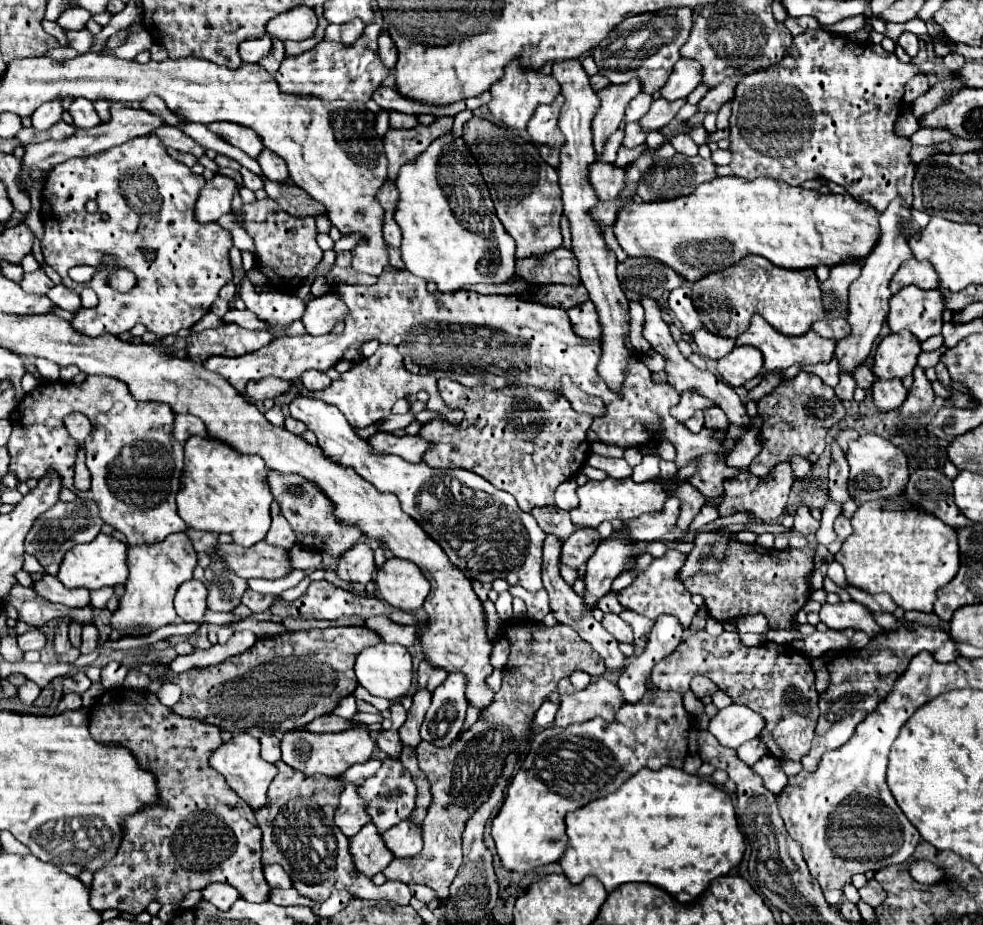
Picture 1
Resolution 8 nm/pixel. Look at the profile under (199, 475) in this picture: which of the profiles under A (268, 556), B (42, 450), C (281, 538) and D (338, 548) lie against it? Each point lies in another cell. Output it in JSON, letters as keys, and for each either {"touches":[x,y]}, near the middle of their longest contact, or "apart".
{"A":{"touches":[246,547]},"B":{"touches":[179,488]},"C":{"touches":[270,520]},"D":{"touches":[269,485]}}

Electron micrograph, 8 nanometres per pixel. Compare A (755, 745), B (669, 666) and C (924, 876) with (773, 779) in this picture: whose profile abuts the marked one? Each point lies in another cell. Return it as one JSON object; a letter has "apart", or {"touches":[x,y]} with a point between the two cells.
{"A":{"touches":[759,759]},"B":{"touches":[774,757]},"C":"apart"}

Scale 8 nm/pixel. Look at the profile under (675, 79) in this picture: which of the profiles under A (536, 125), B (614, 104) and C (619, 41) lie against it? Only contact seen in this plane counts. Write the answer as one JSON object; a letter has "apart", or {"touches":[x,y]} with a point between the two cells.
{"A":"apart","B":"apart","C":{"touches":[669,74]}}

